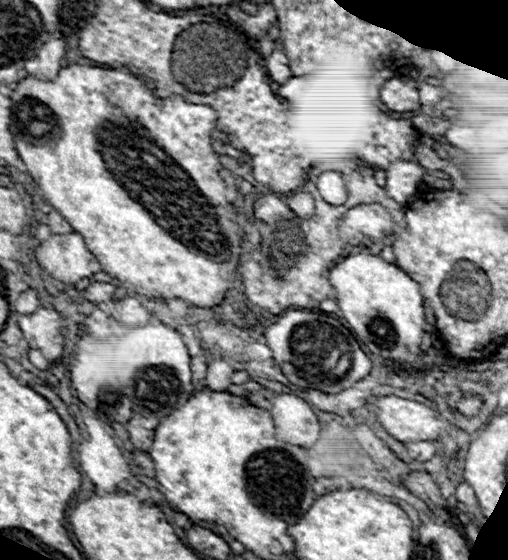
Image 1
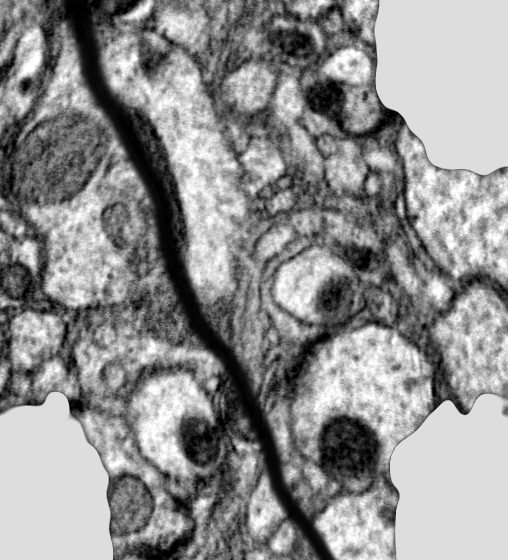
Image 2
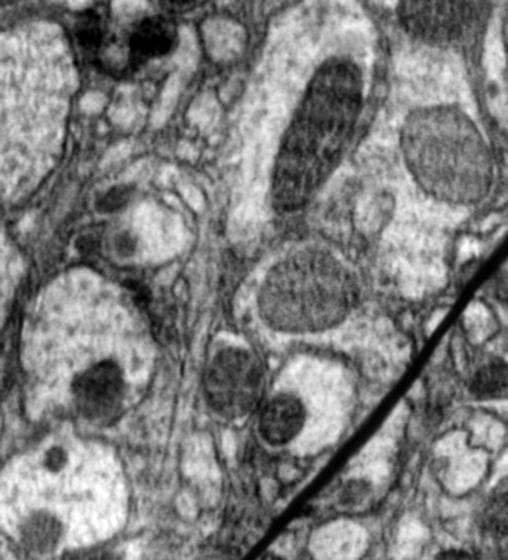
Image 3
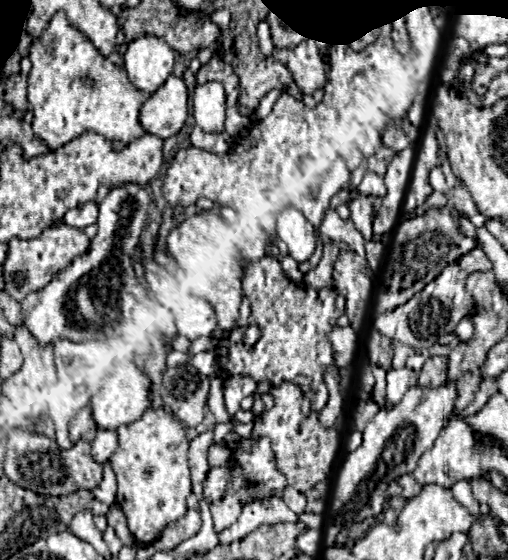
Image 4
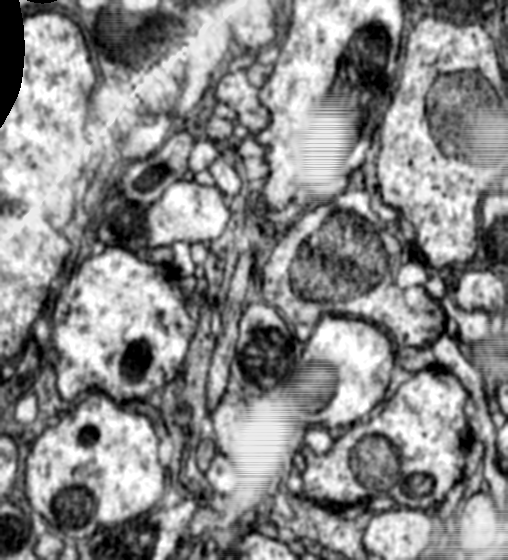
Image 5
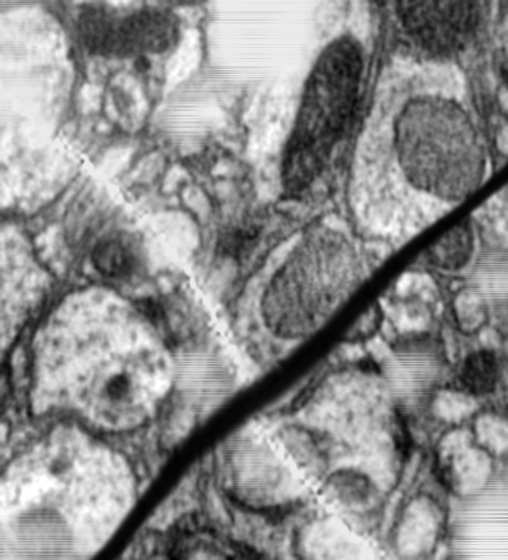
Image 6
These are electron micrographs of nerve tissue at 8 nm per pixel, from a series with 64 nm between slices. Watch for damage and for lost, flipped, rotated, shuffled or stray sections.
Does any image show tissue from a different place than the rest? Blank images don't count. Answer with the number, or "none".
4

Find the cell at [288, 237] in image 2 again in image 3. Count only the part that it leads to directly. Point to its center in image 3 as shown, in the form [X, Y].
[194, 197]

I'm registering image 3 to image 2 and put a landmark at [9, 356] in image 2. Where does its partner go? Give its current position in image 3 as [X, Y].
[452, 335]

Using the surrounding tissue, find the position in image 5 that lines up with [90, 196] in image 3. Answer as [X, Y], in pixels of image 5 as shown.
[122, 178]

